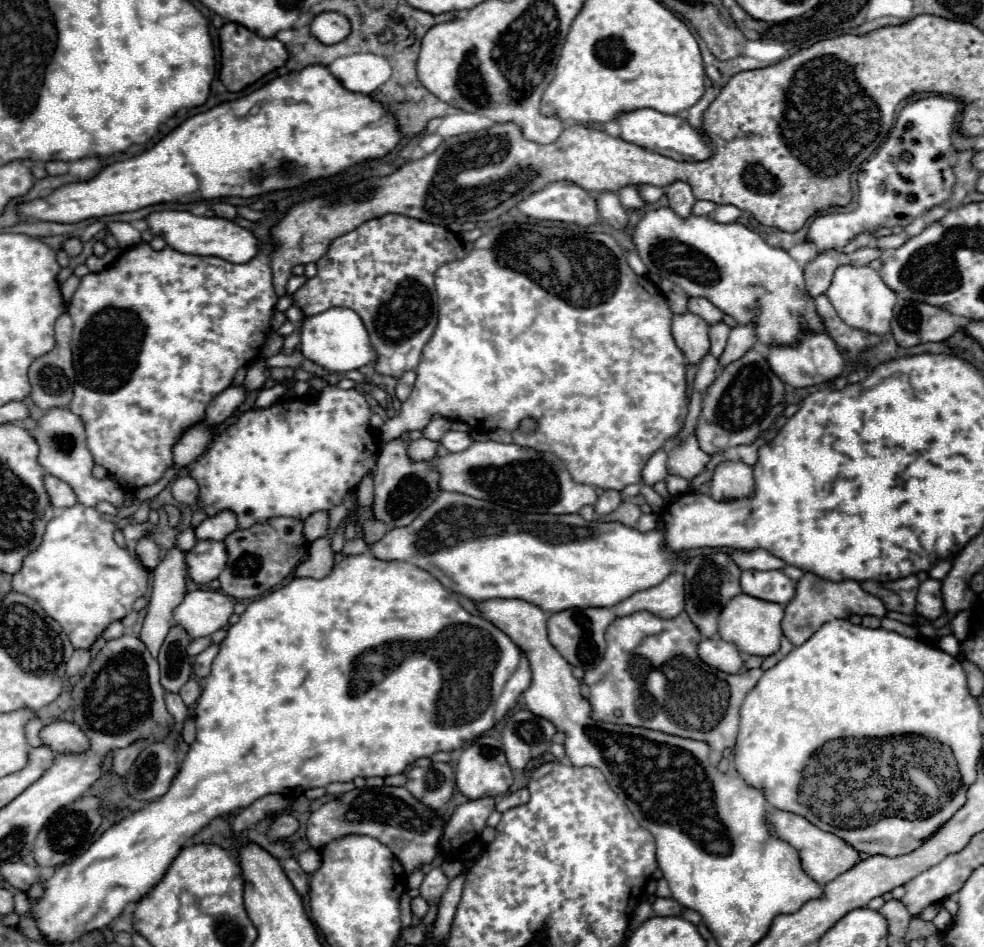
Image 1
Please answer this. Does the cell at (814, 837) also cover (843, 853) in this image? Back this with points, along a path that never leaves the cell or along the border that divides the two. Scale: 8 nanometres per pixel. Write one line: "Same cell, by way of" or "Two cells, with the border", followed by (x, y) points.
Same cell, by way of (825, 839)

